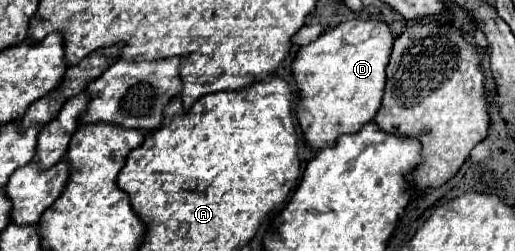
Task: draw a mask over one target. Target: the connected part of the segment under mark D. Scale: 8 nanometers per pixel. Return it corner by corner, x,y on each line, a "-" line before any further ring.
354,19
346,21
324,35
320,35
316,41
310,45
302,47
296,53
296,59
290,67
294,81
300,91
298,107
296,107
296,117
300,123
300,129
304,133
304,141
308,143
310,149
318,151
324,147
336,145
336,139
344,133
358,133
358,129
366,123
370,123
382,103
382,93
384,93
384,83
386,83
386,65
388,57
392,53
392,33
386,23
374,21
374,19

